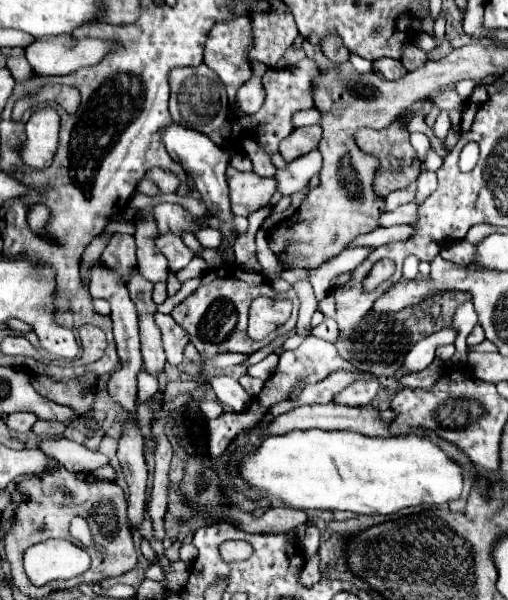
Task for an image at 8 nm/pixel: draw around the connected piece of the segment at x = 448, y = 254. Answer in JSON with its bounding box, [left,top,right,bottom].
[440,240,476,265]

